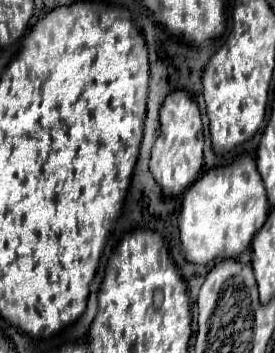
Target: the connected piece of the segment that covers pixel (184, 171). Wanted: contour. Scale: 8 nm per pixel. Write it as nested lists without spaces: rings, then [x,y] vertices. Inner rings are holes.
[[[173,90],[167,94],[159,110],[161,132],[153,144],[149,170],[165,196],[179,196],[189,184],[193,184],[203,168],[203,120],[199,106],[187,90]]]

